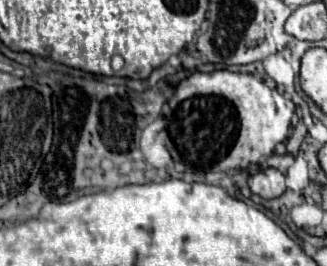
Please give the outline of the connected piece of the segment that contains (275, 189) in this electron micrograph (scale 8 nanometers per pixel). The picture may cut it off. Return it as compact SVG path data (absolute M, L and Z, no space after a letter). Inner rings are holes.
M276 168L260 170L258 174L250 176L248 184L250 184L250 190L262 198L276 198L276 196L282 196L286 190L286 178Z

